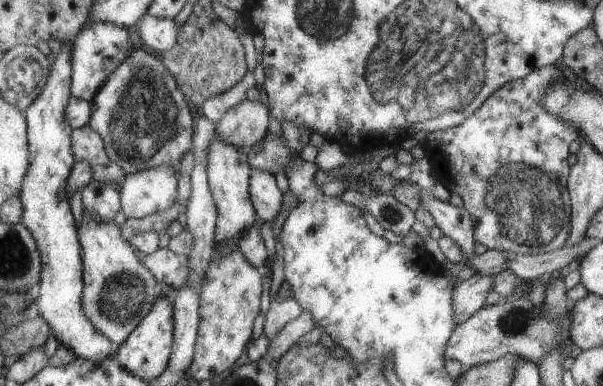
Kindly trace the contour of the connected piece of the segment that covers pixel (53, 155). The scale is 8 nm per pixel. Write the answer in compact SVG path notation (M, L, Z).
M75 40L66 43L63 51L53 57L49 83L27 110L31 167L20 195L25 206L24 224L35 234L43 252L43 279L38 285L35 312L46 317L60 344L68 345L77 357L101 363L106 357L114 356L119 344L104 336L83 311L83 249L68 190L77 161L73 140L75 128L67 120L67 108L74 97L74 43Z

